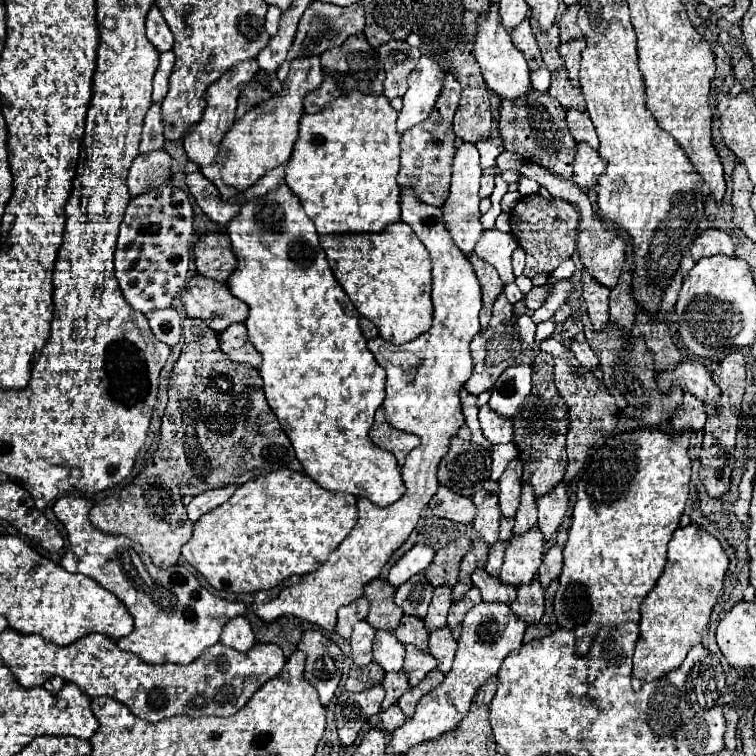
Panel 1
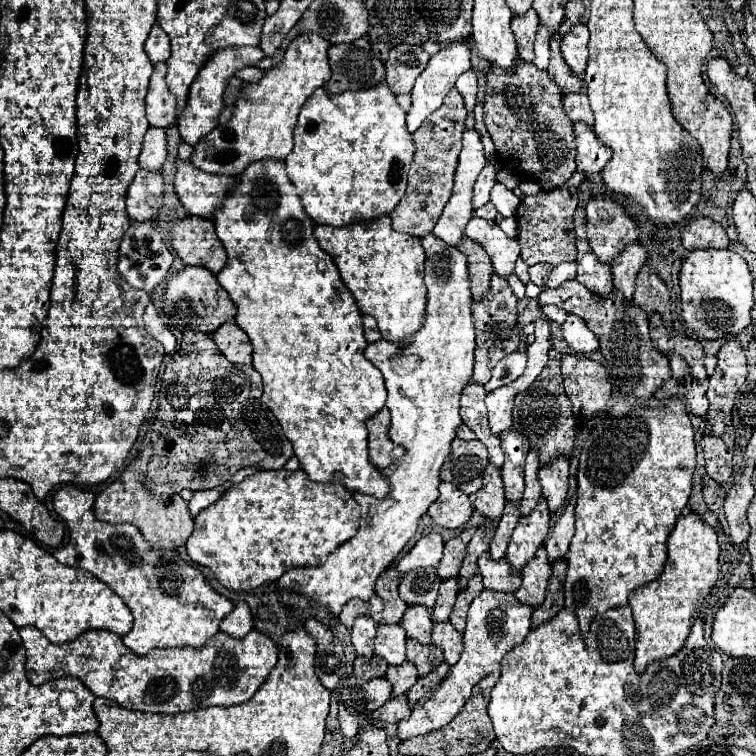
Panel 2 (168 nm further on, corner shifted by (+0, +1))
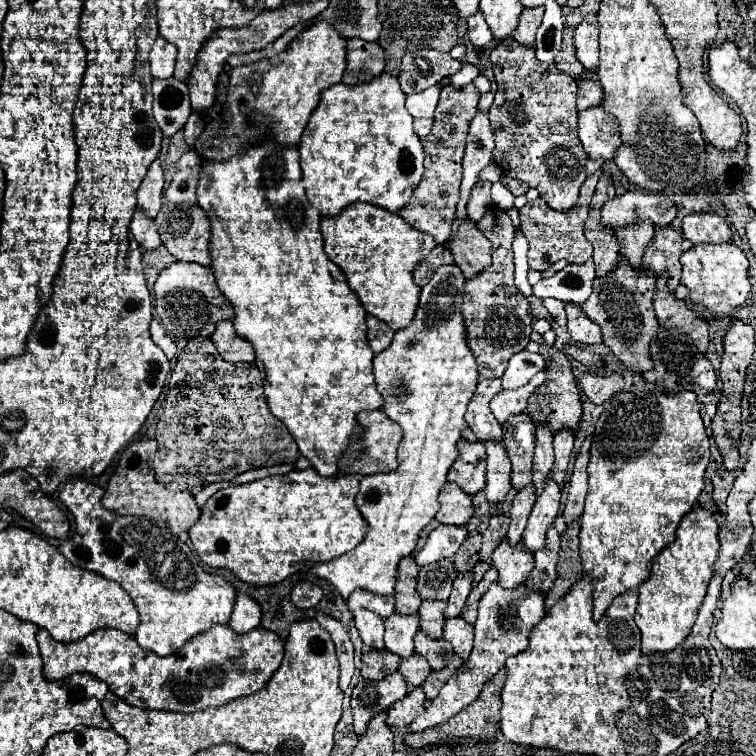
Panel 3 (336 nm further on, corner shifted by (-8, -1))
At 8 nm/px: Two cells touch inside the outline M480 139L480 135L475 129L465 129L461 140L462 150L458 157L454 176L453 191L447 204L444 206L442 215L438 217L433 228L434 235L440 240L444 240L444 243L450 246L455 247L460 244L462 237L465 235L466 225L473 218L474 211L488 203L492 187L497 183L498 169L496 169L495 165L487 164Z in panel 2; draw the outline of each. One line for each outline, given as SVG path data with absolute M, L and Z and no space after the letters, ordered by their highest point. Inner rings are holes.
M465 129L462 135L462 150L458 157L458 164L453 182L452 194L445 204L442 215L438 217L436 225L433 228L433 233L440 240L444 240L444 243L450 246L458 246L462 237L465 235L464 230L468 221L473 218L474 207L472 207L473 198L473 186L476 183L478 175L482 172L484 166L487 164L486 156L484 156L484 148L480 140L480 135L474 129Z
M486 164L473 186L472 207L474 211L480 209L480 206L488 203L492 187L496 185L496 176L498 169L495 165Z

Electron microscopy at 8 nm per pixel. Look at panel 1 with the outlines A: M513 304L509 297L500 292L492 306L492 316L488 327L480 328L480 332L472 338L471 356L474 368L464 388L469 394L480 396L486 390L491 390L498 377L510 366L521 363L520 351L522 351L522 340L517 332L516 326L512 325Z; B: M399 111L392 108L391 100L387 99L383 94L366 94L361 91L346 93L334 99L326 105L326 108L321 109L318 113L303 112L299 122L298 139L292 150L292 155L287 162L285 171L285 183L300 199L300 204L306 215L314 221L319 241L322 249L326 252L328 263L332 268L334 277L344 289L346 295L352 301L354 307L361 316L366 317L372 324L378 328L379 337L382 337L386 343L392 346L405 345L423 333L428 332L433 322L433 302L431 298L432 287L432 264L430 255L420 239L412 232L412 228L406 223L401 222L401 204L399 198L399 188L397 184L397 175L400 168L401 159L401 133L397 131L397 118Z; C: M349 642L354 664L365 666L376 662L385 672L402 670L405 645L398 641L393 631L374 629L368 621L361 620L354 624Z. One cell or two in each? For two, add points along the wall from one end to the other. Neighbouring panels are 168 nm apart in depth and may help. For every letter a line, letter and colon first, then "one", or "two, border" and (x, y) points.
A: one
B: two, border (400, 221), (392, 222), (378, 232), (329, 233), (319, 236)
C: two, border (377, 630), (372, 643), (373, 661)

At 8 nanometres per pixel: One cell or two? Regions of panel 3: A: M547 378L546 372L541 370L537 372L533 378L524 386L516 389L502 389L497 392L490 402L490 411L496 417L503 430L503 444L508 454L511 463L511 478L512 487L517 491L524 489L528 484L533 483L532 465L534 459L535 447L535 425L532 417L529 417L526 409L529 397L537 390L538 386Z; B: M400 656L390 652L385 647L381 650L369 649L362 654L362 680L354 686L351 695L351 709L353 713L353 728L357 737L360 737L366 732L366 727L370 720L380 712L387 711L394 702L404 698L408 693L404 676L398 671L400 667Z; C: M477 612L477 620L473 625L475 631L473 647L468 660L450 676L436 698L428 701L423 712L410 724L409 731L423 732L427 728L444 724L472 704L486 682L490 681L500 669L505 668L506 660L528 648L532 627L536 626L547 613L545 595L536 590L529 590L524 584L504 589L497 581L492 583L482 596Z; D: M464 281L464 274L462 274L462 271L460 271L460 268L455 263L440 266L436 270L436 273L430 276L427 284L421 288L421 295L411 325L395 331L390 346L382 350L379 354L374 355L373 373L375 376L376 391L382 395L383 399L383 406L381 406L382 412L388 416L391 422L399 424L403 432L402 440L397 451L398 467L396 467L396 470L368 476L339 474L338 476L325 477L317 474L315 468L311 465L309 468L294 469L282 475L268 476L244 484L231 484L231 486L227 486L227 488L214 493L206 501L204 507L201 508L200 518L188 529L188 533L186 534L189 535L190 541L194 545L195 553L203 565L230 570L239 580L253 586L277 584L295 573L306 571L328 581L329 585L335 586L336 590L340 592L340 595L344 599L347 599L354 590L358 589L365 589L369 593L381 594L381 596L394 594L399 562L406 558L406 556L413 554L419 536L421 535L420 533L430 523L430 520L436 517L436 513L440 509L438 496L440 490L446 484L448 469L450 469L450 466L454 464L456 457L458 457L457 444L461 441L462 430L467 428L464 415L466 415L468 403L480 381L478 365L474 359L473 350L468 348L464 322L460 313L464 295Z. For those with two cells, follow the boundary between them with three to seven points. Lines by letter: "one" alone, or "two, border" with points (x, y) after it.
A: two, border (525, 411), (515, 413), (501, 423)
B: two, border (396, 671), (389, 673), (381, 679), (362, 679)
C: one
D: two, border (360, 476), (354, 500), (367, 523), (364, 537), (353, 548), (318, 563), (310, 571)

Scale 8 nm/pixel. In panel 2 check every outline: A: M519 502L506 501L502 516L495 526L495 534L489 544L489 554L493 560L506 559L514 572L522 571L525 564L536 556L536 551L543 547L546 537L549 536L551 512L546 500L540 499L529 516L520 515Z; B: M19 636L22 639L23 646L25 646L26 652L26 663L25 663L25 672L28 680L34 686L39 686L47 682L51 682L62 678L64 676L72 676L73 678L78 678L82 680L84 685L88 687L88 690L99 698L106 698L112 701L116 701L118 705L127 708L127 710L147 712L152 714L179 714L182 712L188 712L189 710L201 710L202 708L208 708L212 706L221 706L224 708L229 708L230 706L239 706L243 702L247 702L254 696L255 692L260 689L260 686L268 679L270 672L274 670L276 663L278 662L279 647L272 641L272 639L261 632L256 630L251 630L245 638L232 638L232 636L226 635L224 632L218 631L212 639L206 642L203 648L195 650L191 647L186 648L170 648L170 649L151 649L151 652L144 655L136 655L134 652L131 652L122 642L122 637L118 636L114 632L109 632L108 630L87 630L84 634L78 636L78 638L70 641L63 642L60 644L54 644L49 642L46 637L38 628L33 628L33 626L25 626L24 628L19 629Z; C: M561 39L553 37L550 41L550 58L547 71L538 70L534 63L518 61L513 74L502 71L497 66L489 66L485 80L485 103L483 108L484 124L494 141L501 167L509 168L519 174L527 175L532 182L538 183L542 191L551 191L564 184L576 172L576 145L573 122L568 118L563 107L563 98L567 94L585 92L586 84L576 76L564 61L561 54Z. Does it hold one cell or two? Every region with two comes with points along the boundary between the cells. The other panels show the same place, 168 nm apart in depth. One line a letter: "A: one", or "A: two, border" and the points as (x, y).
A: two, border (520, 516), (513, 527), (513, 532), (507, 544), (505, 558)
B: one
C: two, border (547, 71), (547, 75), (561, 89), (564, 95)

